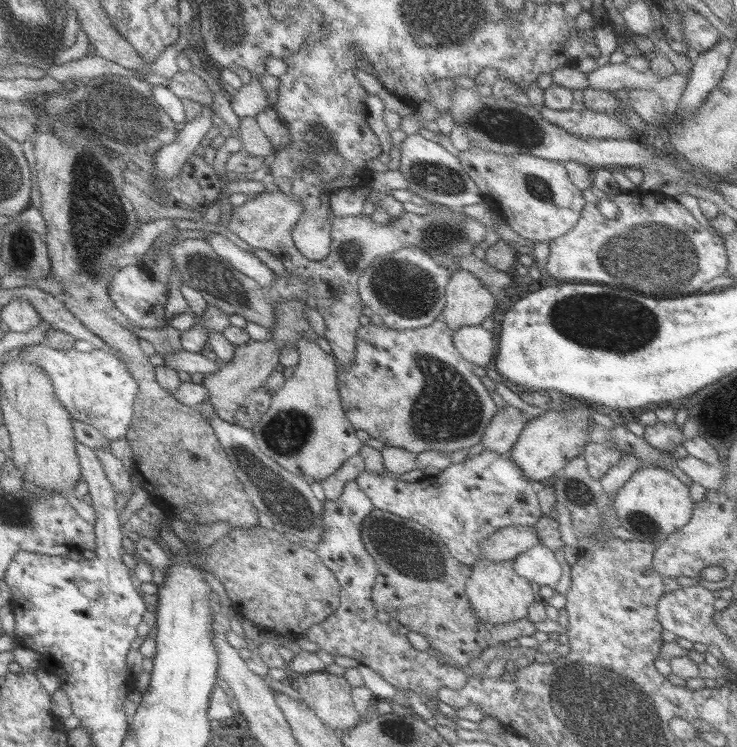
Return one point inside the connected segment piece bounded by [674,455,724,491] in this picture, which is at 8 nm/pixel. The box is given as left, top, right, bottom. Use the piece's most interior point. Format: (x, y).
(708, 477)

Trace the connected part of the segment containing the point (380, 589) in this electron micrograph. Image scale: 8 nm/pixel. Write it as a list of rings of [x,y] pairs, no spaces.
[[[373,508],[361,521],[360,537],[365,550],[378,566],[372,588],[372,601],[376,612],[385,610],[389,614],[389,620],[394,618],[409,632],[416,632],[423,636],[428,642],[428,648],[439,652],[438,656],[444,656],[450,664],[455,664],[458,668],[468,668],[469,662],[475,660],[484,648],[501,645],[502,642],[515,640],[519,636],[535,634],[535,624],[527,617],[507,624],[487,624],[479,620],[471,610],[471,605],[464,593],[464,586],[471,568],[457,562],[447,552],[436,534],[414,520],[399,518],[397,515]]]

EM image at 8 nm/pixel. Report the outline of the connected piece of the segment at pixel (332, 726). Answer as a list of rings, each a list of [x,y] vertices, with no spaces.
[[[317,671],[296,677],[293,690],[329,730],[347,730],[359,722],[351,701],[351,684],[342,676]]]

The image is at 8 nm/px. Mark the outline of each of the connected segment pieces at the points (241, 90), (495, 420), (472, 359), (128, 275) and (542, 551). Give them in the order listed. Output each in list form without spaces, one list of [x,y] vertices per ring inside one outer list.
[[[253,80],[246,85],[242,84],[233,94],[230,106],[236,116],[241,119],[244,116],[254,118],[262,110],[270,108],[265,97],[266,91],[261,87],[260,83]]]
[[[508,404],[503,409],[497,410],[483,429],[480,439],[483,450],[507,454],[528,418],[525,413]]]
[[[480,325],[463,326],[452,331],[453,347],[472,367],[486,369],[491,356],[496,350],[496,342],[491,331],[483,329]]]
[[[139,265],[116,268],[107,286],[107,296],[114,308],[125,315],[129,324],[147,329],[160,329],[165,326],[163,304],[167,301],[167,293],[165,286]]]
[[[541,543],[527,548],[511,559],[513,572],[537,584],[537,586],[553,587],[559,580],[561,567],[553,555],[553,551]]]

